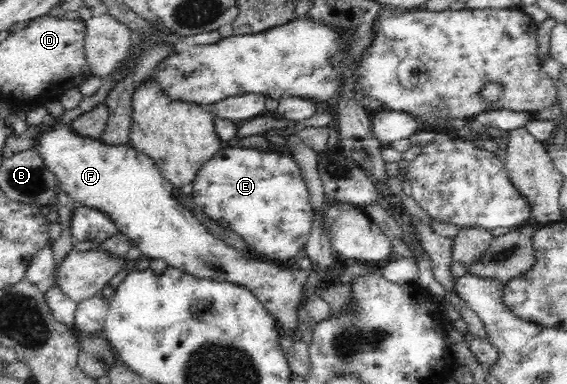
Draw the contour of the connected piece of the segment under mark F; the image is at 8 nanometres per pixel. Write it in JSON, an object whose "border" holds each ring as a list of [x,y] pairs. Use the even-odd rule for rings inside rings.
{"border":[[[50,114],[45,117],[44,129],[36,141],[36,152],[40,152],[44,164],[53,172],[58,180],[59,191],[63,196],[67,195],[69,199],[78,204],[88,207],[95,207],[98,210],[106,212],[114,220],[117,232],[126,236],[151,259],[164,259],[169,266],[180,269],[197,278],[212,279],[214,281],[230,282],[236,286],[244,286],[250,290],[260,303],[271,313],[278,325],[286,331],[296,329],[299,325],[298,307],[304,305],[304,285],[308,279],[309,270],[299,269],[297,267],[282,269],[282,266],[276,267],[268,261],[258,261],[258,256],[252,256],[250,259],[244,257],[244,253],[224,242],[224,240],[212,235],[202,222],[194,215],[192,210],[184,207],[173,194],[176,188],[173,183],[166,180],[155,161],[141,151],[130,147],[128,143],[124,145],[106,145],[98,139],[82,138],[71,129],[71,125],[59,121],[59,117],[53,117]]]}

